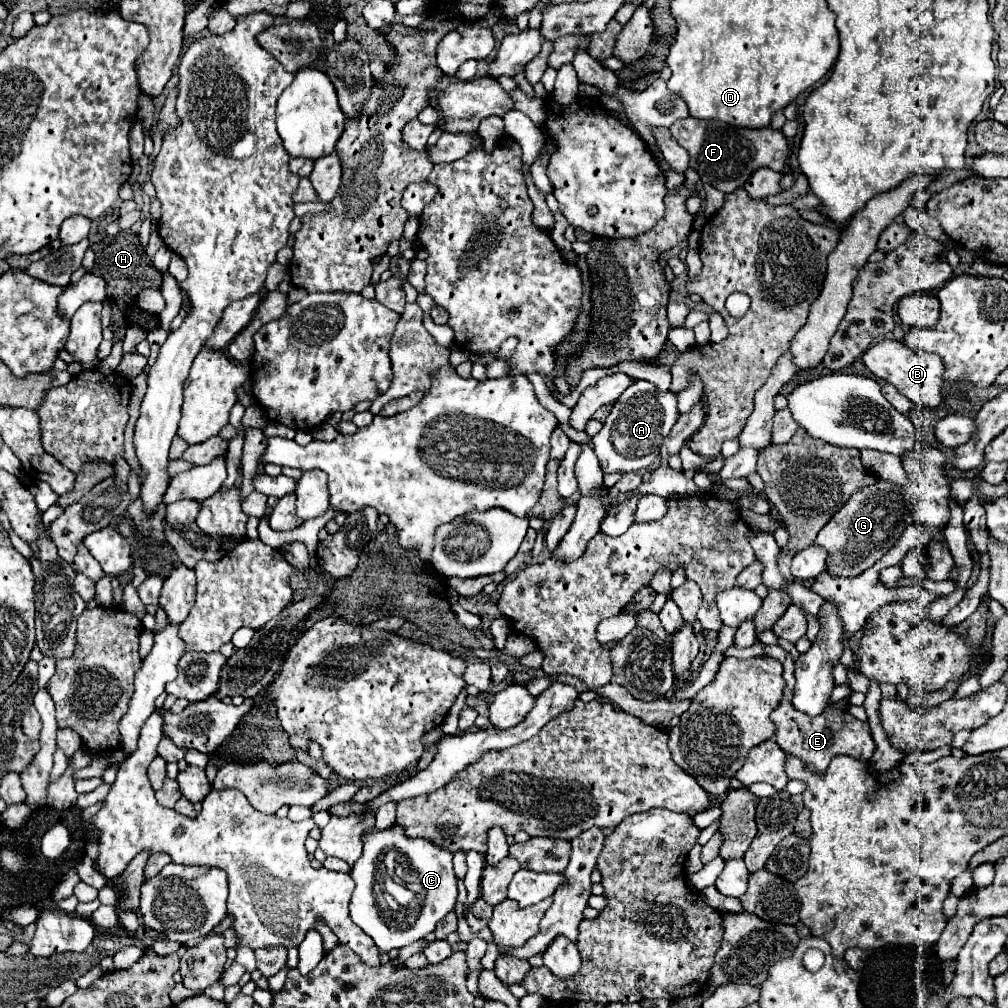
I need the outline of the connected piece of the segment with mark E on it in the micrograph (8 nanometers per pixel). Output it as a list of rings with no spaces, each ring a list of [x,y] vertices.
[[[766,646],[766,656],[778,660],[784,668],[784,680],[786,680],[786,690],[784,690],[784,700],[780,702],[780,706],[772,712],[772,722],[776,724],[776,734],[774,740],[776,744],[786,752],[792,754],[796,758],[800,758],[806,766],[806,770],[814,772],[814,774],[824,774],[830,760],[844,754],[844,756],[852,756],[856,760],[868,762],[876,750],[874,740],[870,736],[870,726],[866,722],[856,720],[854,716],[850,716],[848,710],[840,710],[834,704],[830,704],[820,716],[810,718],[810,716],[800,716],[800,712],[796,712],[790,704],[792,700],[792,684],[794,680],[794,660],[790,658],[790,654],[780,648],[780,646]]]

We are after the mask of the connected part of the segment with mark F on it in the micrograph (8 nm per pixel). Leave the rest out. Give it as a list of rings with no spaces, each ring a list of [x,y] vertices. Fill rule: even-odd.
[[[684,118],[670,126],[674,140],[690,154],[690,168],[698,172],[702,184],[710,184],[720,192],[732,192],[746,184],[758,168],[772,168],[784,172],[788,158],[788,142],[780,130],[766,128],[738,128],[720,120]]]

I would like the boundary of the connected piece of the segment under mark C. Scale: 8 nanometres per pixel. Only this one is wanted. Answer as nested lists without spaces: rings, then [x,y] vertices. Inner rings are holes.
[[[386,828],[382,832],[376,832],[376,830],[368,830],[364,834],[364,852],[362,856],[356,860],[350,876],[356,884],[354,892],[352,892],[352,898],[350,898],[350,916],[352,916],[352,922],[362,928],[364,934],[368,934],[374,944],[378,946],[380,952],[390,952],[392,948],[404,948],[428,934],[434,932],[436,924],[450,912],[454,910],[454,902],[456,902],[456,896],[458,896],[458,890],[456,890],[456,876],[454,876],[454,870],[452,870],[452,854],[450,852],[444,852],[442,848],[436,848],[432,842],[428,840],[408,840],[400,828]],[[388,880],[394,880],[396,884],[404,886],[406,890],[412,892],[412,896],[392,896],[388,890],[386,890],[386,882]],[[414,902],[422,902],[420,908],[414,906]]]

